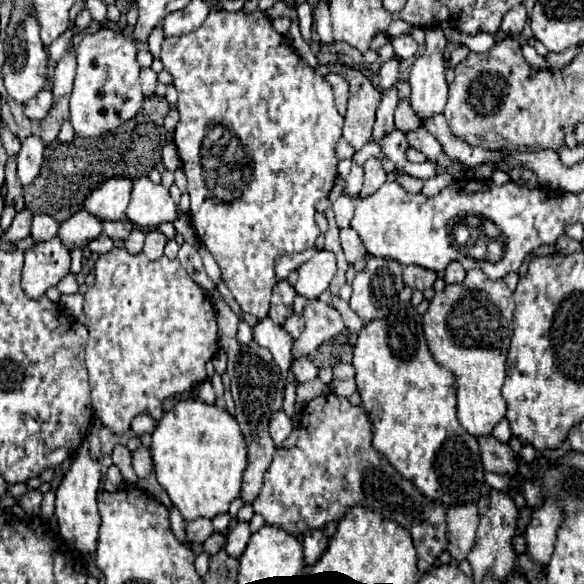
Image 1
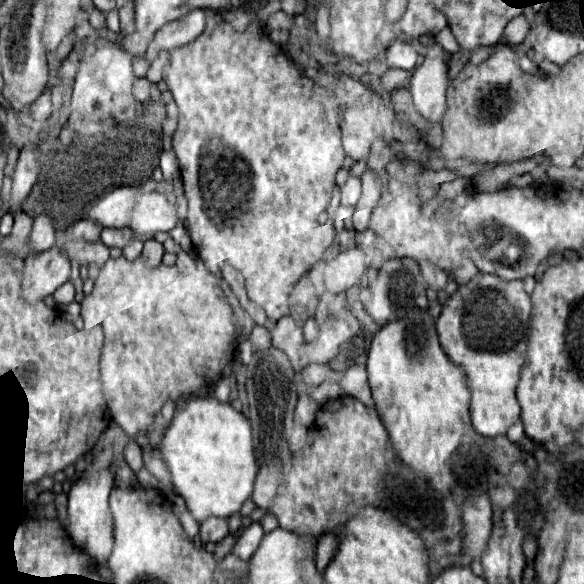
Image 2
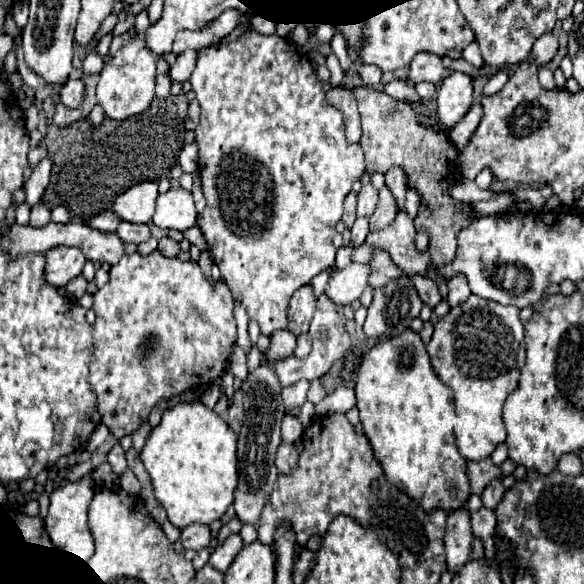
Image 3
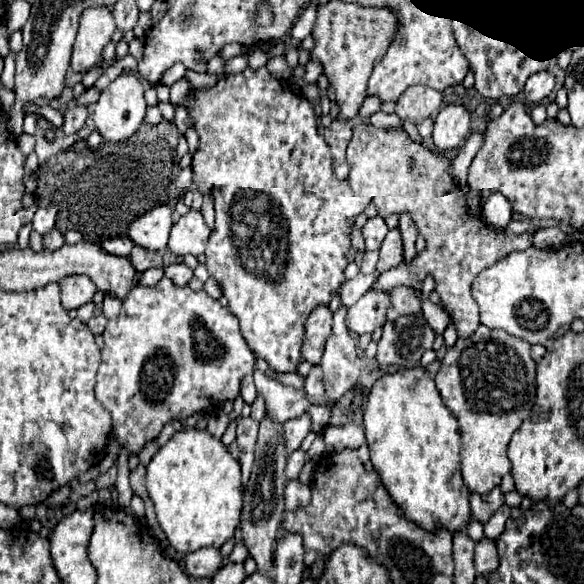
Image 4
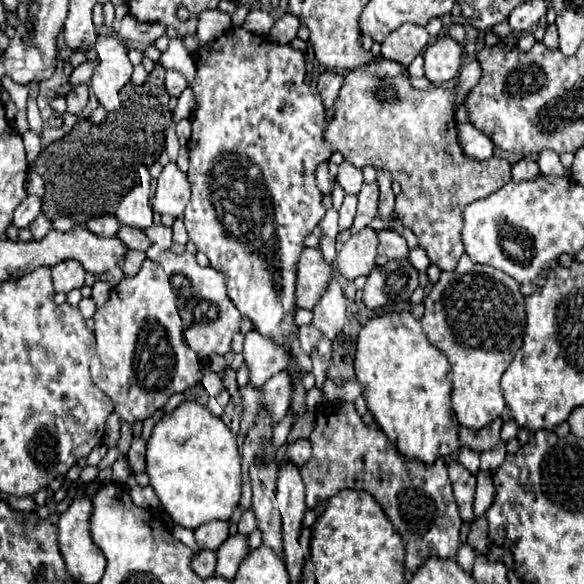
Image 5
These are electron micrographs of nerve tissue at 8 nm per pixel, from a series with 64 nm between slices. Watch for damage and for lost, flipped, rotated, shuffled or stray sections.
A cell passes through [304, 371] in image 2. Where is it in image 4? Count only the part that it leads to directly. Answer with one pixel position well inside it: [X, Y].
[296, 431]

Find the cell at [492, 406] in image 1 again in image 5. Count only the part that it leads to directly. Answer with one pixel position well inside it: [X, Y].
[476, 317]

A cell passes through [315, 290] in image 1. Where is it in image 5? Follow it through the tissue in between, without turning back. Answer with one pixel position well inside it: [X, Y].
[357, 257]

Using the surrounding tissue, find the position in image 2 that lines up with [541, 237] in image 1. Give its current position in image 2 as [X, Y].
[557, 241]

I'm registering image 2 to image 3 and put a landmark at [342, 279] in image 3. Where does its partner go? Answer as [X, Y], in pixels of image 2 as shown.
[347, 263]

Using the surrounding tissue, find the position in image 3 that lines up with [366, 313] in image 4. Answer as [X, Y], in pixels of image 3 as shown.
[356, 281]

